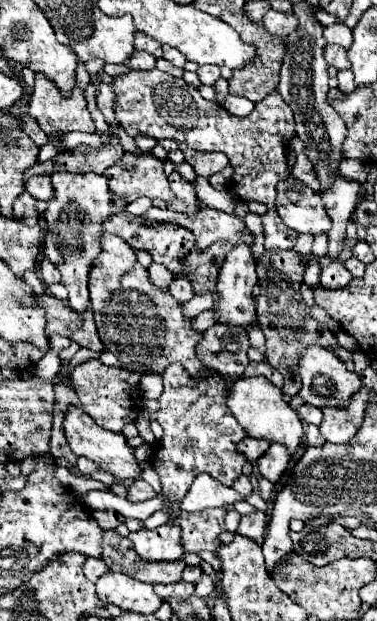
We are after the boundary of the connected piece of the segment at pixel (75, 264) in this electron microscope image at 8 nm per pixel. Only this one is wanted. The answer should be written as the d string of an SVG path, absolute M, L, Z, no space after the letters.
M55 173L51 175L55 187L55 199L47 201L45 221L47 221L47 235L45 235L45 257L59 269L61 283L69 291L69 305L73 311L87 311L91 307L89 291L87 291L87 275L91 271L91 261L99 255L99 235L103 231L101 223L105 217L113 215L115 211L125 209L127 201L115 201L111 197L107 177L87 173L87 175L73 175L73 173Z

